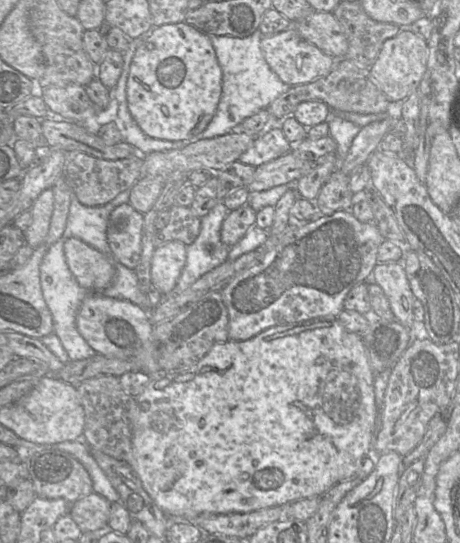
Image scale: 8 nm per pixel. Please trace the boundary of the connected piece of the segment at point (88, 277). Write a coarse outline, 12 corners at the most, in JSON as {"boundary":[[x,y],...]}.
{"boundary":[[78,238],[64,243],[67,265],[87,290],[111,285],[115,269]]}

